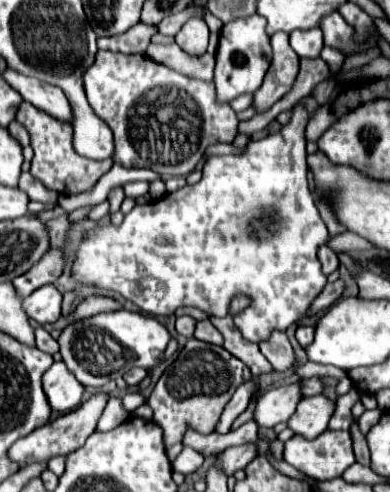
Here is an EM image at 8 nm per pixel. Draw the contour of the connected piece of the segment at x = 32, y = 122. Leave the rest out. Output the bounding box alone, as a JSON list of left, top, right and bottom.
[16,102,114,194]

